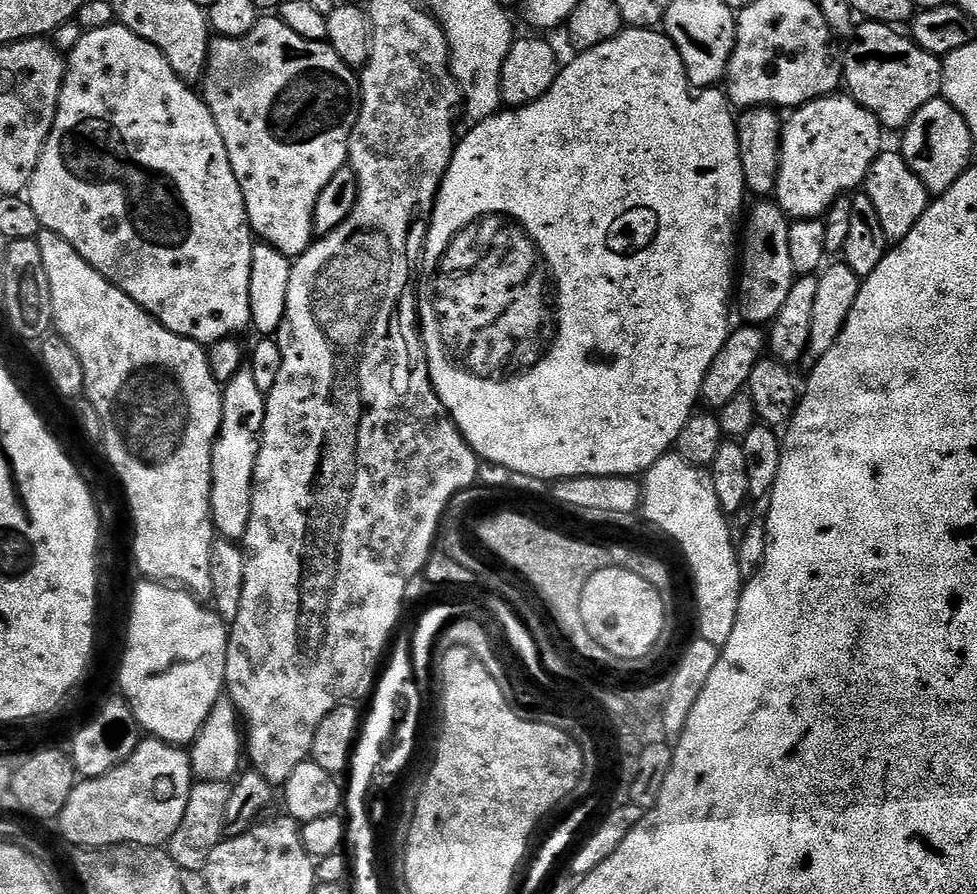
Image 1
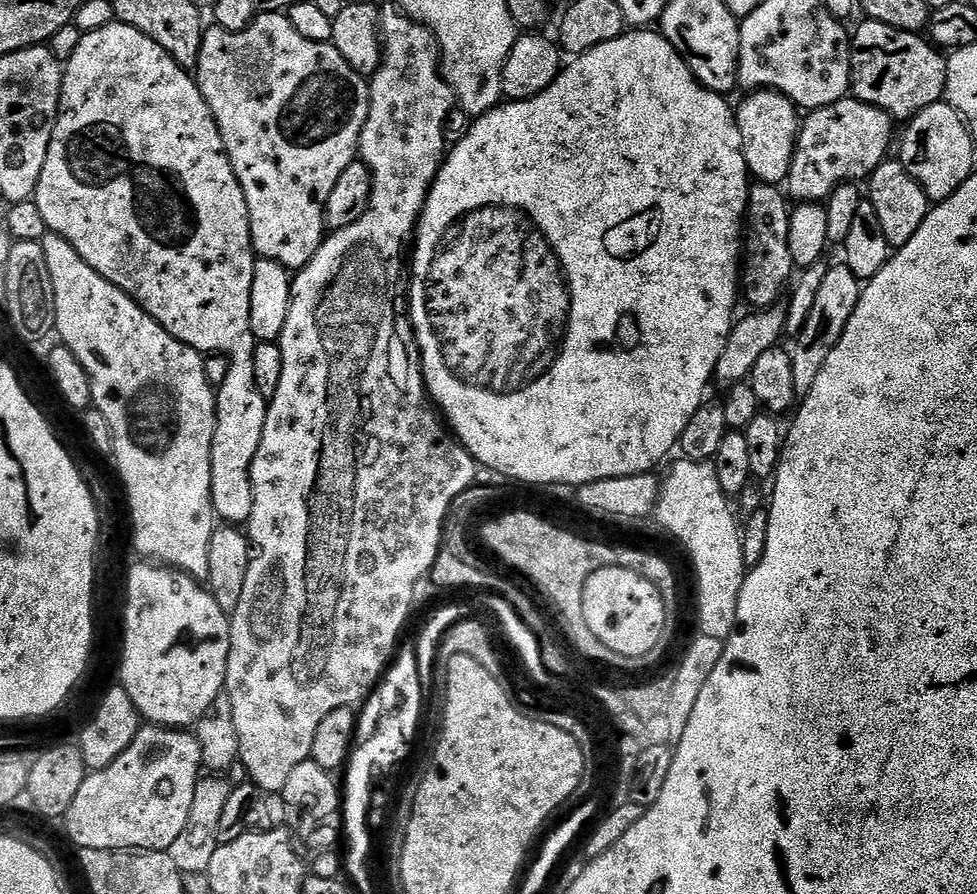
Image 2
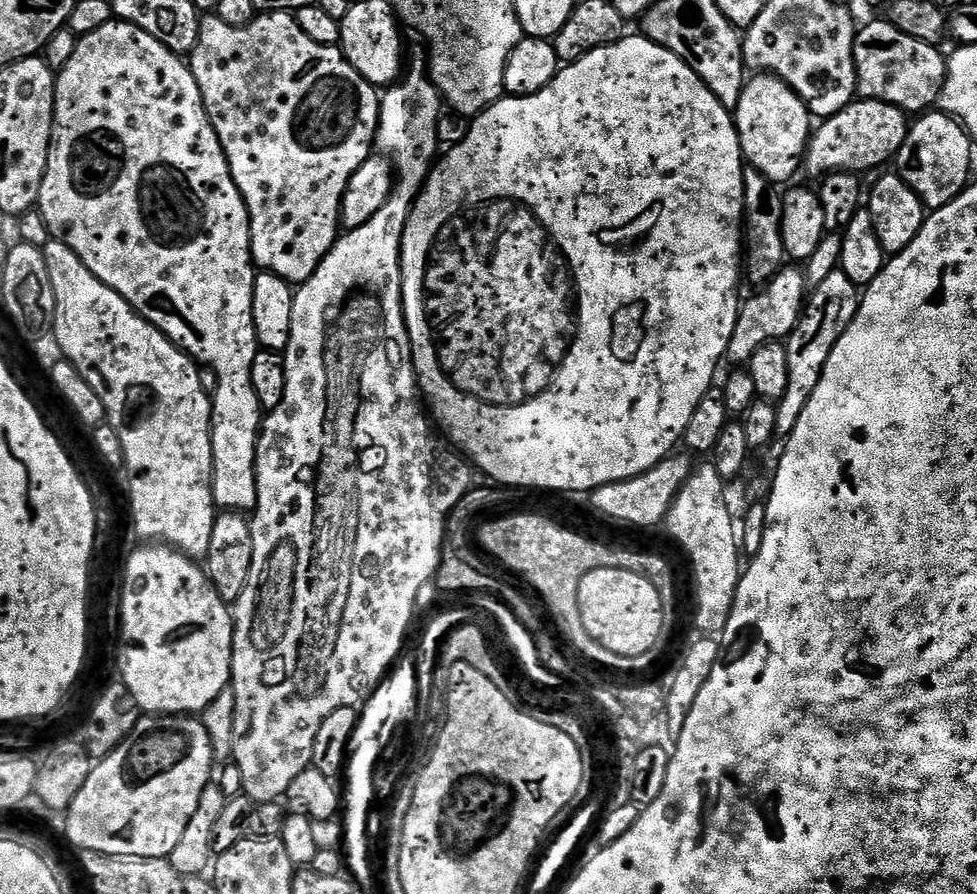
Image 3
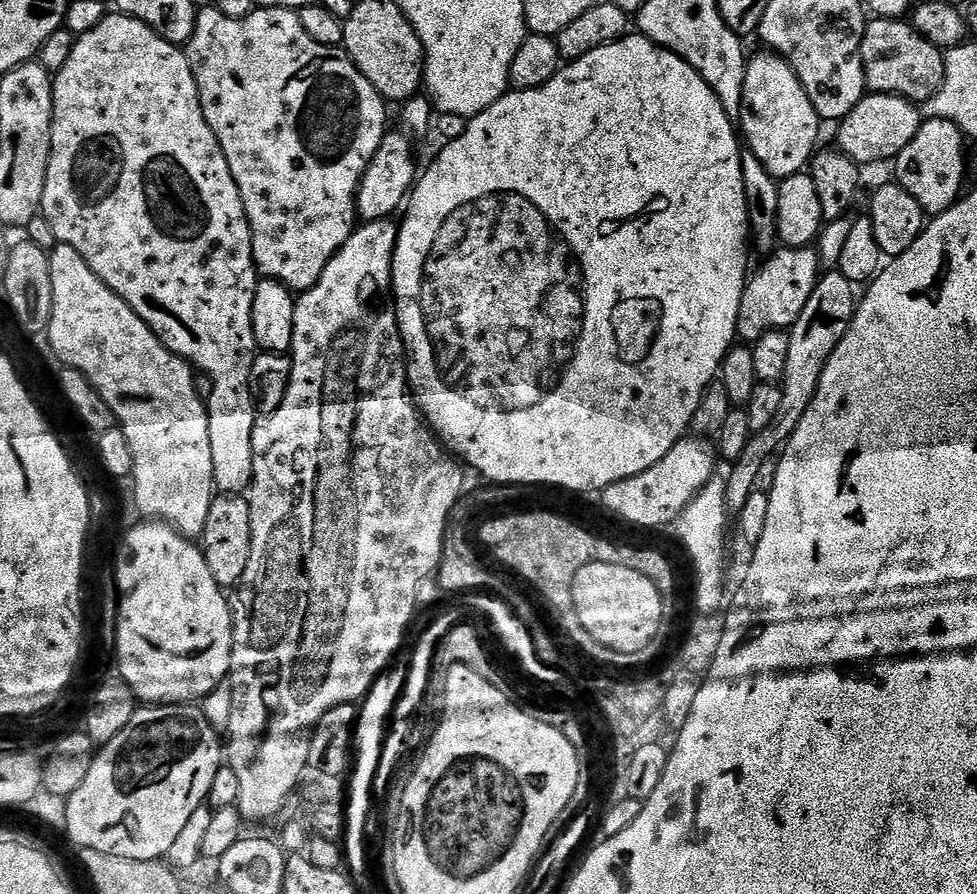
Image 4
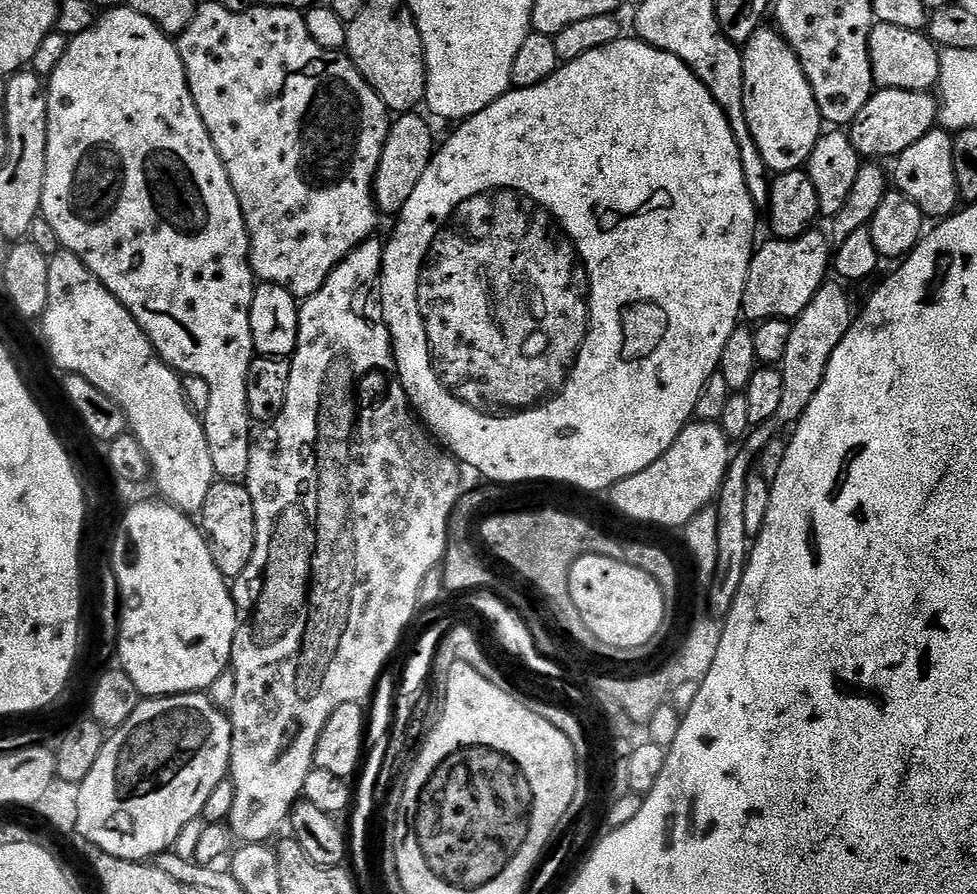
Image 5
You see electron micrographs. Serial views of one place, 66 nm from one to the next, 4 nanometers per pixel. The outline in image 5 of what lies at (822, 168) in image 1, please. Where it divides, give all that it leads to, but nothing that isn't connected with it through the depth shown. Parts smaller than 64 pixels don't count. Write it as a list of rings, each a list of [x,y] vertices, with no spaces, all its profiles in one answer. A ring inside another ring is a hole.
[[[880,88],[873,91],[872,97],[862,106],[862,110],[850,125],[852,145],[864,158],[880,158],[876,156],[889,156],[895,158],[918,138],[937,127],[938,100],[931,91],[911,92],[910,90],[894,90],[893,88]]]

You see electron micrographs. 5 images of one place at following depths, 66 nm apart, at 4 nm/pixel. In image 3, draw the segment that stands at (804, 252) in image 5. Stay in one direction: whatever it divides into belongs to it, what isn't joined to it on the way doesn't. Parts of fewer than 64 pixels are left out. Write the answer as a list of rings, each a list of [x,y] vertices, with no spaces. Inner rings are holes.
[[[785,266],[780,273],[771,280],[769,284],[759,289],[757,296],[752,296],[743,301],[740,305],[738,322],[734,326],[734,334],[730,338],[727,359],[733,360],[734,365],[747,365],[748,359],[758,350],[767,344],[787,341],[788,336],[796,328],[800,320],[800,314],[804,310],[806,297],[810,292],[810,285],[805,273],[800,272],[796,266]]]

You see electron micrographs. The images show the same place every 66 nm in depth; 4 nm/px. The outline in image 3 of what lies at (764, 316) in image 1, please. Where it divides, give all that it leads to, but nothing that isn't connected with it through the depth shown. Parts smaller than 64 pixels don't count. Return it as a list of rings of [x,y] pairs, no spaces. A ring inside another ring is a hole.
[[[751,166],[744,169],[744,238],[743,247],[746,255],[742,268],[746,280],[755,286],[769,284],[781,268],[785,267],[784,243],[782,242],[782,214],[784,197],[758,169]]]

